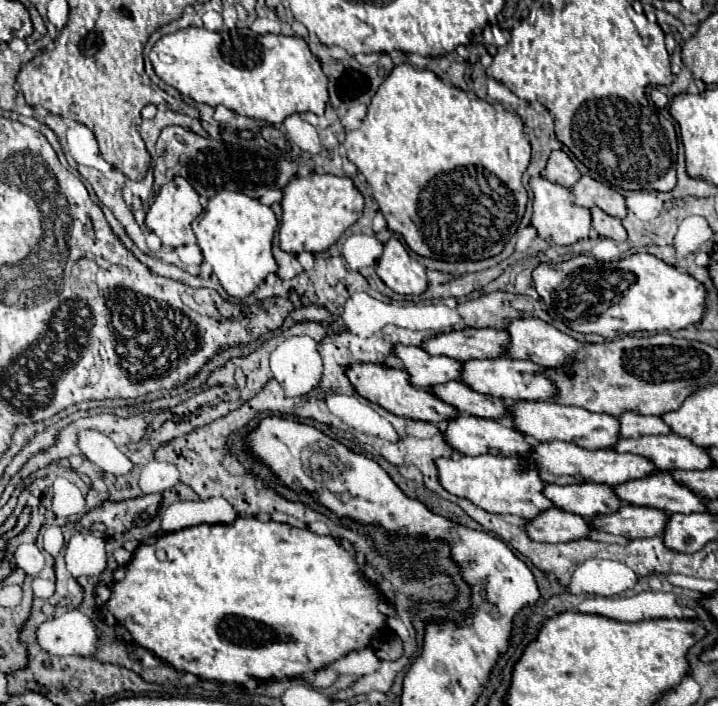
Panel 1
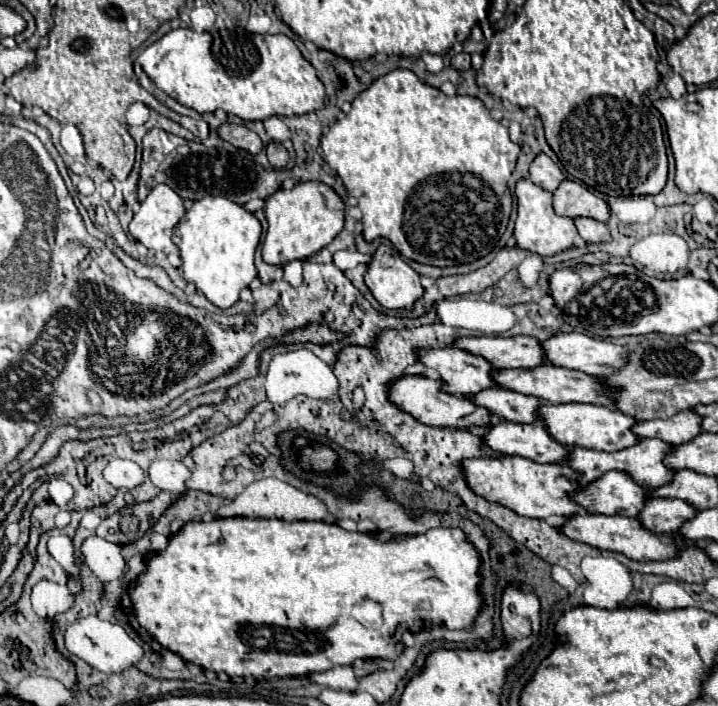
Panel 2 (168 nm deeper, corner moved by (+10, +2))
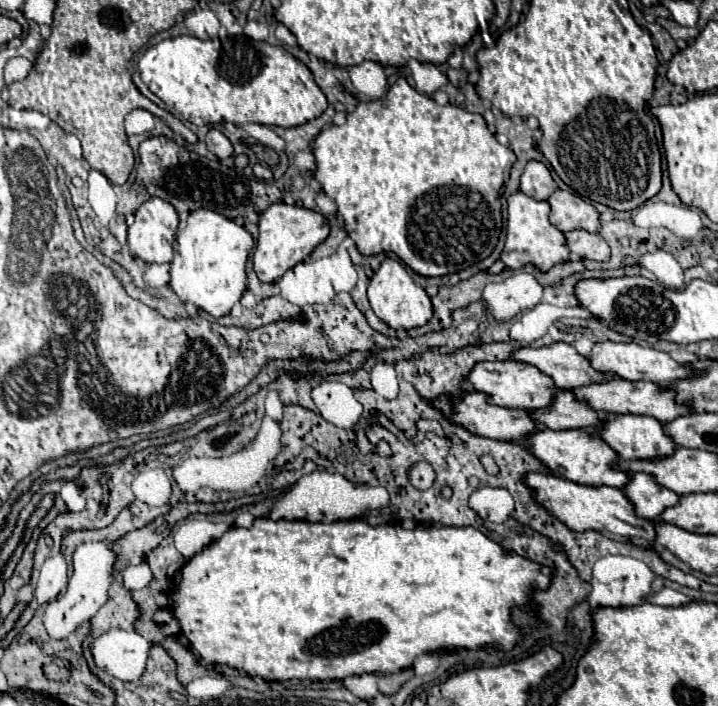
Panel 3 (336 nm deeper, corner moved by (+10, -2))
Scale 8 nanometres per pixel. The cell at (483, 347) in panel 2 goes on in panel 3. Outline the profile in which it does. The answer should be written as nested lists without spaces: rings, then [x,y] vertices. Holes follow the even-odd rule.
[[[554,343],[548,347],[532,349],[522,347],[518,355],[514,355],[516,361],[530,363],[538,367],[540,371],[546,371],[556,383],[558,389],[578,389],[592,383],[604,383],[610,381],[612,375],[596,371],[590,365],[590,359],[580,355],[572,345],[568,343]]]

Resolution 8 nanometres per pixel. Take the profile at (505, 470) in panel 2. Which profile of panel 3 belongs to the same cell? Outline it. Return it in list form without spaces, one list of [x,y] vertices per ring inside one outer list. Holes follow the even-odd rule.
[[[534,473],[526,477],[526,483],[538,491],[538,503],[546,507],[552,515],[558,515],[572,531],[600,531],[612,533],[630,541],[652,543],[656,539],[656,529],[652,519],[642,519],[636,515],[632,501],[626,497],[622,489],[616,487],[582,487],[580,483],[570,483],[568,479],[556,475]]]

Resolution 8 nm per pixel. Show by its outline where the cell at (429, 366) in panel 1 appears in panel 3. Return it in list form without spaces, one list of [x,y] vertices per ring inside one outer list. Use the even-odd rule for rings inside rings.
[[[510,361],[510,363],[478,363],[474,371],[470,371],[468,379],[476,391],[482,391],[490,397],[490,403],[500,407],[512,407],[512,409],[542,409],[550,407],[554,403],[556,393],[560,391],[554,381],[538,371],[534,365]]]

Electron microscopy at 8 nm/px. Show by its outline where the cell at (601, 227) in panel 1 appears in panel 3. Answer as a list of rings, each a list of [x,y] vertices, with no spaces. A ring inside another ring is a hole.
[[[576,229],[576,231],[566,233],[564,237],[566,237],[566,247],[570,249],[570,253],[578,255],[580,259],[592,259],[592,261],[610,259],[610,247],[598,233]]]

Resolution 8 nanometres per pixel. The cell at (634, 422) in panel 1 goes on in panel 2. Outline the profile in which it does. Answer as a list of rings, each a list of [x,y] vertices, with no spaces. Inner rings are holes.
[[[682,411],[678,415],[672,415],[670,419],[652,419],[652,421],[640,421],[632,425],[632,431],[636,437],[656,437],[666,443],[686,443],[694,435],[698,435],[700,429],[700,419],[692,411]]]

